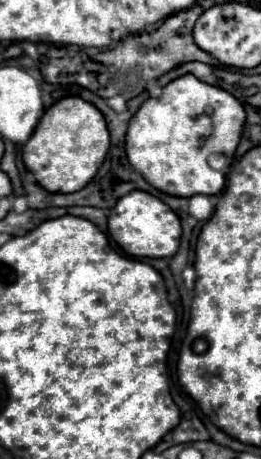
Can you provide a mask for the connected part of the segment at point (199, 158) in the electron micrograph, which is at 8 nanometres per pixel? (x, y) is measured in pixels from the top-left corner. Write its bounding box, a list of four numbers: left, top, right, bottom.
[125,75,245,197]

